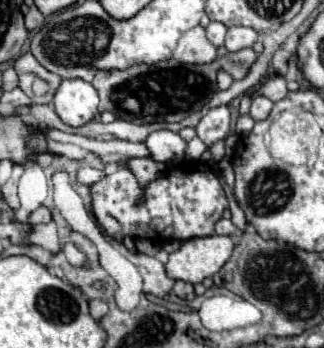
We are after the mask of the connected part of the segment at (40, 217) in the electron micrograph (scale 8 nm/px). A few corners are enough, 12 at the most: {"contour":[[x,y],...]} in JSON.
{"contour":[[40,206],[28,216],[28,222],[46,224],[52,220],[50,210]]}

